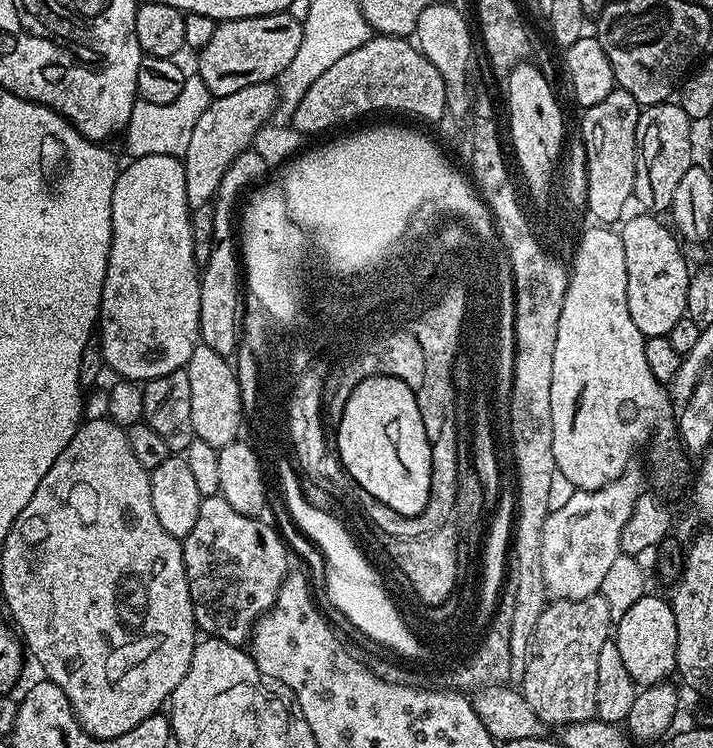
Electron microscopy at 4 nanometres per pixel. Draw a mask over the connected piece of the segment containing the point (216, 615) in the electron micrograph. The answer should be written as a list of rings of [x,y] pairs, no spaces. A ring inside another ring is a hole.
[[[219,494],[205,496],[200,501],[198,519],[194,521],[194,530],[190,530],[190,534],[183,537],[182,543],[184,546],[184,565],[186,566],[188,589],[190,590],[190,598],[192,599],[192,606],[196,614],[196,626],[205,637],[221,640],[222,642],[230,642],[231,644],[243,645],[251,637],[253,624],[260,619],[263,612],[268,612],[270,606],[274,606],[274,598],[278,598],[278,590],[282,586],[284,577],[290,571],[290,565],[288,565],[288,548],[284,545],[283,538],[270,525],[263,524],[262,521],[263,519],[254,516],[238,514],[238,510],[234,510],[234,506],[230,506],[230,502],[226,502],[226,498]]]

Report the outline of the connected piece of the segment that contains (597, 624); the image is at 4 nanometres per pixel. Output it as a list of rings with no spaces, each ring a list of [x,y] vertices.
[[[599,595],[574,600],[555,600],[546,604],[531,635],[531,646],[527,650],[520,689],[530,708],[547,727],[563,728],[574,722],[591,720],[596,715],[595,691],[597,689],[598,653],[610,638],[612,621],[608,604]]]

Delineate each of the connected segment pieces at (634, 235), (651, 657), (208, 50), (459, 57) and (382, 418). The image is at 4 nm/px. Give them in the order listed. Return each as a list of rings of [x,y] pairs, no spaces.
[[[640,214],[644,216],[632,216],[629,215],[627,219],[623,221],[624,228],[619,229],[620,237],[622,238],[622,250],[626,250],[626,306],[630,306],[630,318],[634,318],[634,326],[638,326],[638,330],[646,338],[650,336],[667,336],[670,330],[674,330],[674,326],[677,322],[686,315],[686,290],[688,289],[688,277],[690,275],[690,267],[688,268],[688,260],[684,257],[684,252],[681,241],[677,238],[677,235],[673,232],[673,229],[669,227],[667,223],[662,224],[655,215],[652,214]]]
[[[645,594],[638,598],[630,610],[615,621],[614,639],[627,673],[638,686],[663,684],[671,677],[668,676],[671,672],[673,675],[677,671],[678,626],[672,605],[665,597],[663,600],[660,596]]]
[[[287,11],[262,14],[254,18],[219,21],[210,40],[198,52],[200,61],[197,62],[196,68],[200,71],[200,76],[198,75],[199,83],[213,97],[217,97],[225,96],[226,94],[235,94],[236,91],[243,90],[246,86],[267,84],[275,81],[276,77],[282,74],[282,70],[286,70],[286,66],[290,66],[290,62],[294,58],[294,54],[298,54],[298,46],[302,42],[302,30],[304,26],[301,17],[299,15],[292,15],[291,11]]]
[[[437,2],[434,6],[426,6],[426,10],[422,10],[422,14],[418,14],[418,22],[416,23],[416,31],[414,33],[414,43],[416,46],[424,44],[422,50],[428,58],[436,59],[442,73],[442,82],[446,86],[446,102],[444,107],[447,115],[467,117],[472,106],[473,97],[464,93],[464,83],[468,80],[468,63],[472,60],[472,38],[474,42],[474,32],[468,29],[468,20],[455,8],[452,4],[444,4]]]
[[[397,376],[388,380],[368,380],[368,384],[360,382],[360,389],[354,390],[346,402],[334,441],[336,455],[352,481],[378,502],[385,503],[390,510],[406,516],[418,515],[431,494],[431,446],[418,402],[410,386]]]

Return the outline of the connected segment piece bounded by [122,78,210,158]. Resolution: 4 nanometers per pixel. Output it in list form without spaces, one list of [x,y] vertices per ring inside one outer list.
[[[192,78],[185,79],[182,94],[178,94],[174,102],[159,104],[137,99],[134,110],[130,110],[130,122],[122,133],[122,141],[124,140],[125,146],[128,147],[127,155],[135,158],[150,154],[166,154],[183,158],[186,146],[190,146],[190,134],[194,130],[194,122],[202,118],[209,102],[209,93],[198,86],[197,81]]]

